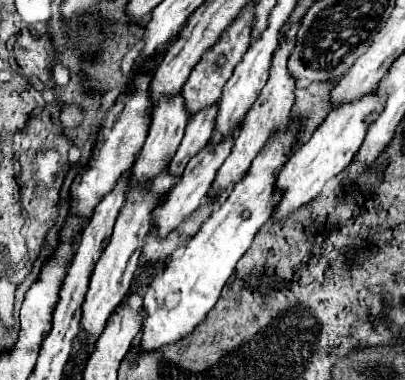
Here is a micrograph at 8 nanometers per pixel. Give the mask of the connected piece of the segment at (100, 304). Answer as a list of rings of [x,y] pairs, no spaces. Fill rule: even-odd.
[[[136,197],[136,201],[126,201],[126,205],[120,209],[114,233],[90,277],[90,287],[82,305],[82,331],[92,329],[94,333],[102,333],[112,309],[124,299],[124,293],[128,293],[138,271],[138,257],[142,253],[144,239],[150,229],[148,209],[152,209],[152,197]]]

